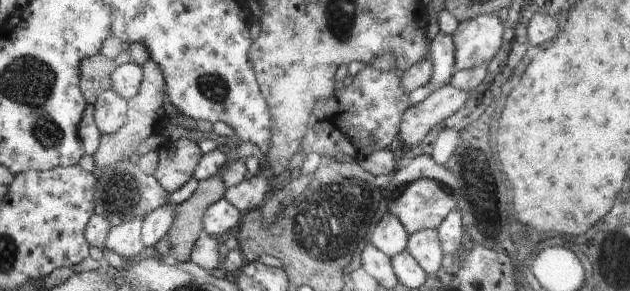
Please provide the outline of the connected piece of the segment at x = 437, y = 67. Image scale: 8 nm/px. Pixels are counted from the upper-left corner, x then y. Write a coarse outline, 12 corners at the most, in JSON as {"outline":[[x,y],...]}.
{"outline":[[443,31],[431,40],[434,72],[427,86],[447,85],[454,73],[454,42]]}

